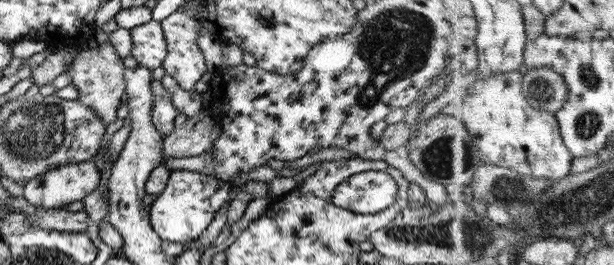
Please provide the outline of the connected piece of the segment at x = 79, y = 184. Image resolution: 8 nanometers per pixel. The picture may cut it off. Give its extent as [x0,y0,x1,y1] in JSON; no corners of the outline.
[22,161,99,208]

